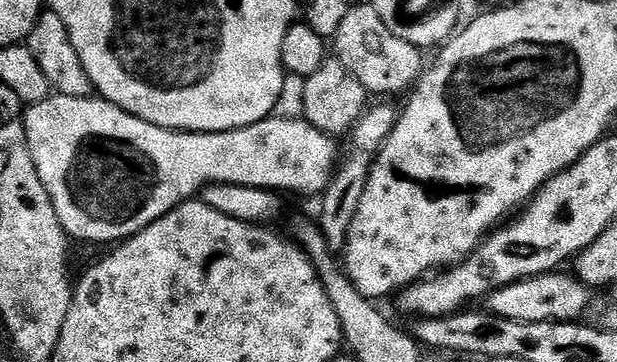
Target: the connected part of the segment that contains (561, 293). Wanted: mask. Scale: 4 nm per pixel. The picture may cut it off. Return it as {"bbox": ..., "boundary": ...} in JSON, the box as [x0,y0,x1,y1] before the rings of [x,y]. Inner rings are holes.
{"bbox":[486,270,592,322],"boundary":[[[556,270],[542,276],[530,276],[528,280],[518,280],[509,286],[499,288],[486,297],[486,311],[501,318],[513,318],[517,322],[575,322],[587,308],[592,293],[586,284],[582,284],[574,275],[562,276],[562,271]]]}

